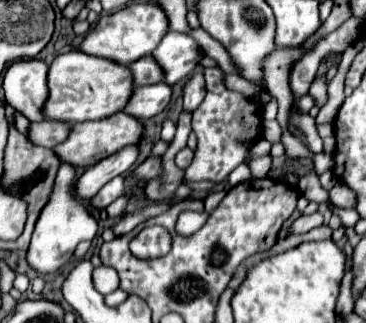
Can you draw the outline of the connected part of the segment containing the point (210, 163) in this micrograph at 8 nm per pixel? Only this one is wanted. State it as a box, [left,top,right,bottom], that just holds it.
[184,69,262,181]

